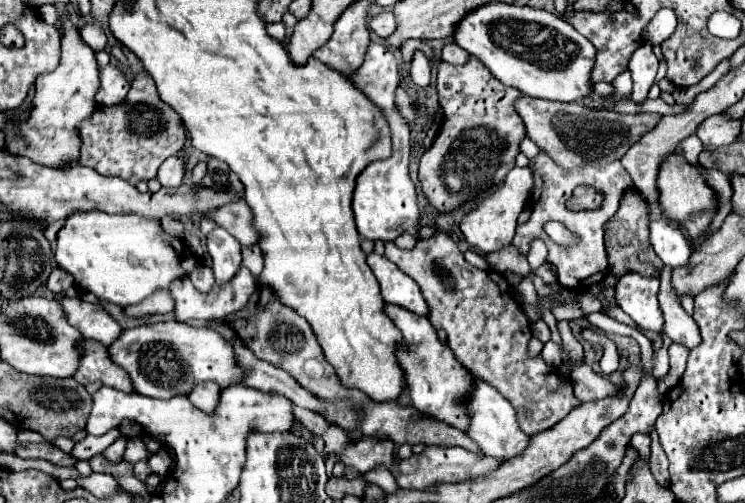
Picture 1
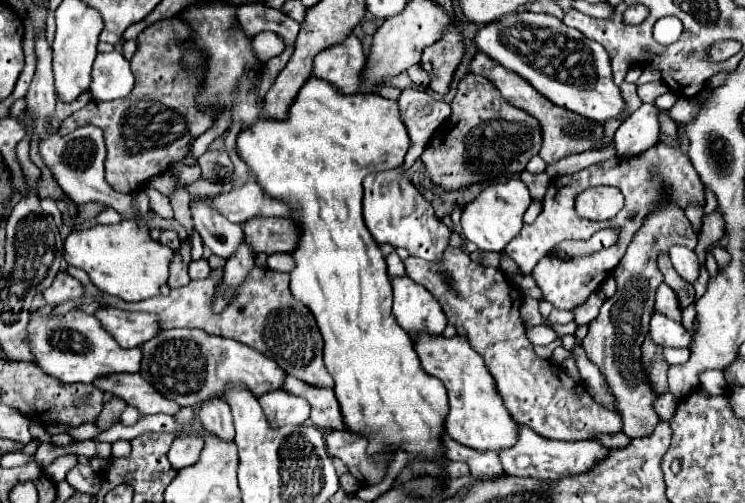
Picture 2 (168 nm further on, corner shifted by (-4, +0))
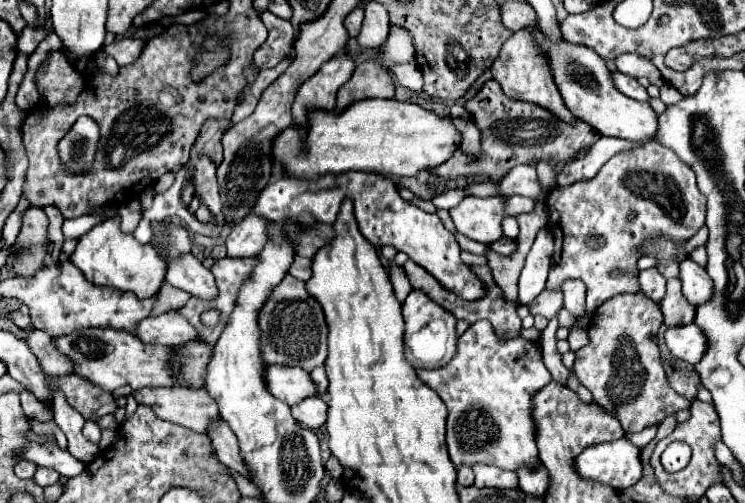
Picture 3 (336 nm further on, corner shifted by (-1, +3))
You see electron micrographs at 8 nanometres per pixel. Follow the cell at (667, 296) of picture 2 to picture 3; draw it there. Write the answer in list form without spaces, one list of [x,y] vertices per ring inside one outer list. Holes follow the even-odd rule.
[[[653,267],[653,269],[643,269],[639,273],[639,283],[643,293],[651,297],[653,301],[661,301],[665,295],[665,277]]]

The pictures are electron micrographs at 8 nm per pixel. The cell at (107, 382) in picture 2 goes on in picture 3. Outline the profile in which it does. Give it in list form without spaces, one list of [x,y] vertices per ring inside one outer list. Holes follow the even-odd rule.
[[[143,389],[135,393],[135,399],[149,405],[159,419],[183,425],[195,433],[207,433],[209,425],[221,419],[215,399],[205,389]]]

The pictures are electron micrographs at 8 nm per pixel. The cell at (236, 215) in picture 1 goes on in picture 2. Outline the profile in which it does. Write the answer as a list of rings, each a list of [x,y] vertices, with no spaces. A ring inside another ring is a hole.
[[[252,218],[244,226],[244,242],[254,252],[292,252],[298,242],[298,226],[288,218]]]

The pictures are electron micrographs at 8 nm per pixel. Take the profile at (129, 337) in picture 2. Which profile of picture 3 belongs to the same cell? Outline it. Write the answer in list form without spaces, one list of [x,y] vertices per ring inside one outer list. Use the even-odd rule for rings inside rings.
[[[165,313],[159,317],[145,317],[137,325],[137,337],[145,343],[161,345],[187,345],[191,341],[201,341],[197,329],[179,313]]]

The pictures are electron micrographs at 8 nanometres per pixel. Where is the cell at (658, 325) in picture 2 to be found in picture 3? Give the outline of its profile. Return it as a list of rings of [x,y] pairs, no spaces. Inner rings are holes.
[[[693,323],[685,327],[675,327],[675,329],[669,327],[665,333],[665,341],[669,351],[677,359],[683,359],[691,365],[697,365],[709,347],[705,333]]]

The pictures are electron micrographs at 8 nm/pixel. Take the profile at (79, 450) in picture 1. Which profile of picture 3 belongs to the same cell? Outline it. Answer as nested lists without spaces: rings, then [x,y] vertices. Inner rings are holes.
[[[39,467],[33,475],[35,483],[41,485],[41,487],[47,487],[47,485],[53,485],[59,481],[59,473],[55,473],[55,469],[47,469],[47,467]]]

